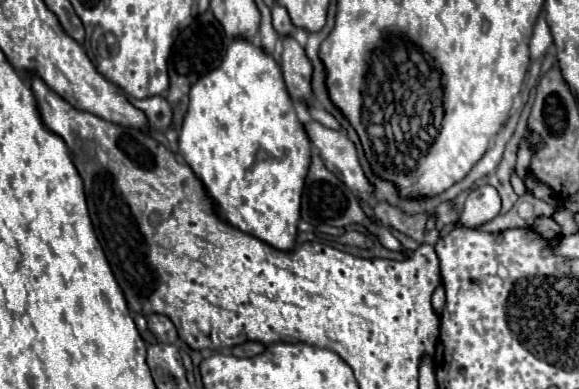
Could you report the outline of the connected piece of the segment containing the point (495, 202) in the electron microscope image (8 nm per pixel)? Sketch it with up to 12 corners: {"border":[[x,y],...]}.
{"border":[[489,186],[469,192],[461,224],[473,228],[501,210],[499,192]]}

